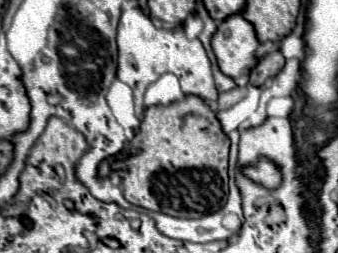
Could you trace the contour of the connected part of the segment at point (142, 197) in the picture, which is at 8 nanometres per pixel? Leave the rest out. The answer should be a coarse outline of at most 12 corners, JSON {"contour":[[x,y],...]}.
{"contour":[[201,97],[147,107],[113,163],[129,203],[227,203],[229,137]]}

